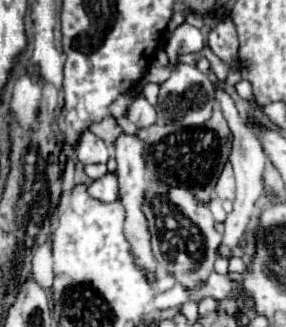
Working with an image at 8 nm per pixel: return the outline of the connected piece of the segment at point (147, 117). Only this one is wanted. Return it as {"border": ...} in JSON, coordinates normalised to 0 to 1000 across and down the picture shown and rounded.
{"border":[[[479,294],[451,330],[451,367],[479,385],[479,391],[514,391],[528,379],[542,379],[549,367],[549,343],[542,330],[500,300],[500,294]]]}

